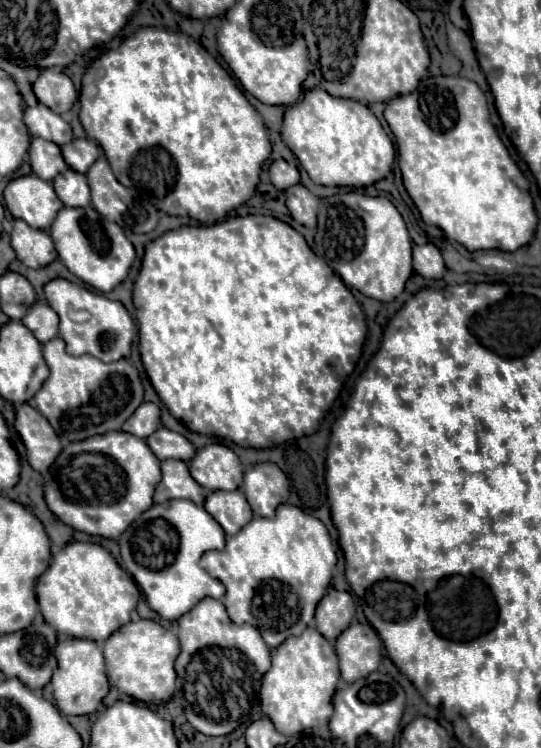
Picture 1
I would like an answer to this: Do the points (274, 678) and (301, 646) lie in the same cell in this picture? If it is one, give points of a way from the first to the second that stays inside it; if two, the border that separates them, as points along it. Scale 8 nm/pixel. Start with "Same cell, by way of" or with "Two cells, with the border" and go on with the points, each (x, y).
Same cell, by way of (282, 676)

